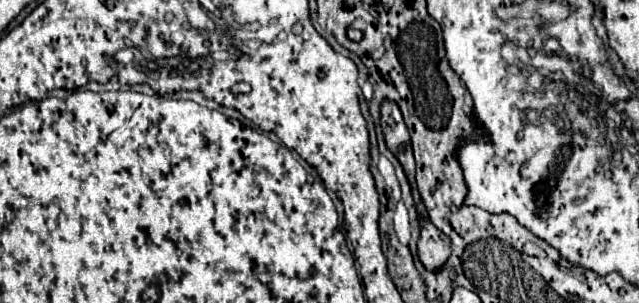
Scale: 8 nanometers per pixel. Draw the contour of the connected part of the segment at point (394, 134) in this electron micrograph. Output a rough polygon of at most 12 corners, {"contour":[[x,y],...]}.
{"contour":[[381,106],[387,148],[409,178],[415,170],[409,132],[399,106]]}

